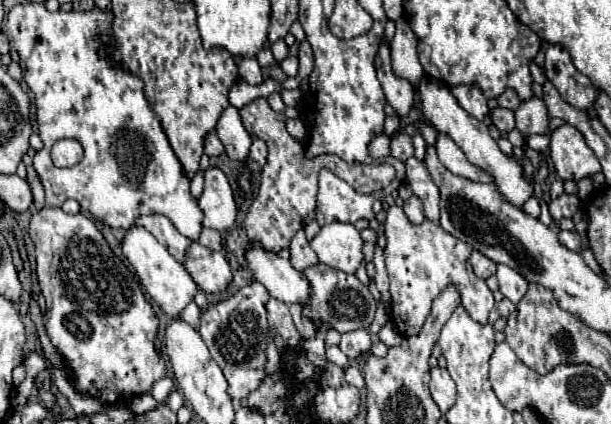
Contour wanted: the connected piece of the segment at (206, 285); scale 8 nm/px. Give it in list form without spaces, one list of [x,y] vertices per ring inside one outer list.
[[[193,242],[193,246],[187,252],[185,270],[191,274],[195,284],[207,294],[221,294],[233,282],[231,266],[225,254],[215,252],[197,242]]]

